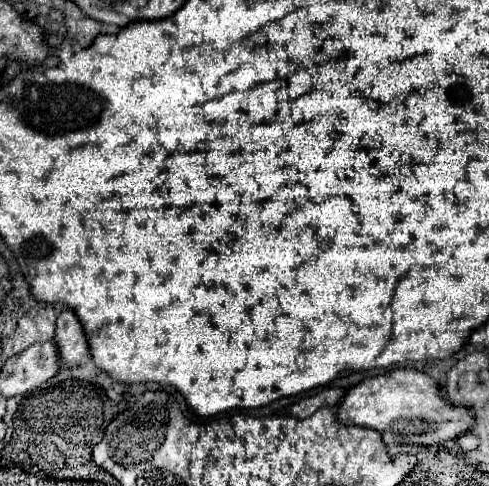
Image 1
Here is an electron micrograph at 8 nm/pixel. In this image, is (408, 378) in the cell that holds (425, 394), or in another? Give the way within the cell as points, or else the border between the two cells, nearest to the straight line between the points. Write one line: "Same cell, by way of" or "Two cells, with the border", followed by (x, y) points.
Same cell, by way of (414, 390)

